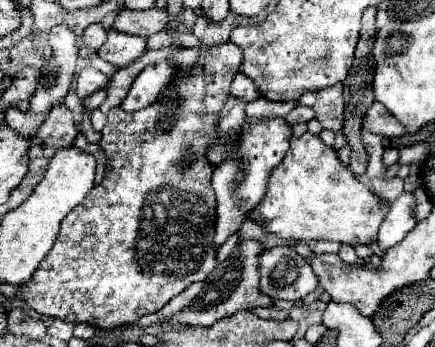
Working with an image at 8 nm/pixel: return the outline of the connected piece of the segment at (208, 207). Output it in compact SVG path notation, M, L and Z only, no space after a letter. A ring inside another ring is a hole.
M219 43L215 47L203 49L203 55L199 57L199 63L203 67L195 67L191 73L179 73L175 83L169 87L169 91L165 93L165 97L159 97L157 103L153 103L151 107L145 107L141 111L135 113L127 113L121 107L115 107L109 111L107 115L107 125L103 127L103 139L101 139L101 149L107 155L107 163L113 167L111 173L107 173L103 177L103 185L99 185L91 195L87 195L83 199L81 205L77 205L73 211L69 211L65 215L65 219L61 221L61 231L55 239L53 249L49 251L49 255L41 261L41 265L37 267L37 271L33 273L33 279L29 279L29 283L19 287L19 297L37 313L49 315L49 317L57 317L61 321L67 323L89 323L93 327L99 329L113 329L119 327L123 323L133 323L143 315L155 313L159 311L173 295L181 293L185 287L189 287L195 281L205 279L215 267L215 253L213 251L213 223L215 223L215 191L211 187L211 173L213 173L213 165L207 161L207 147L215 141L215 129L217 129L217 121L219 121L219 111L229 95L229 85L233 81L233 75L237 73L241 61L243 61L243 51L233 45L233 43Z

